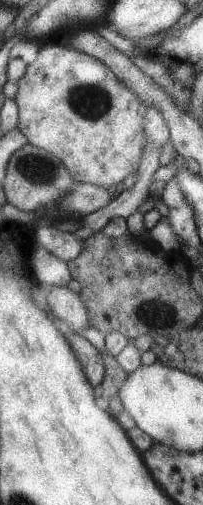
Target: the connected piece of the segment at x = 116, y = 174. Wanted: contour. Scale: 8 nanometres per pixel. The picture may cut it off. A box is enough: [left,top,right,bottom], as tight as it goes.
[17,39,148,190]

